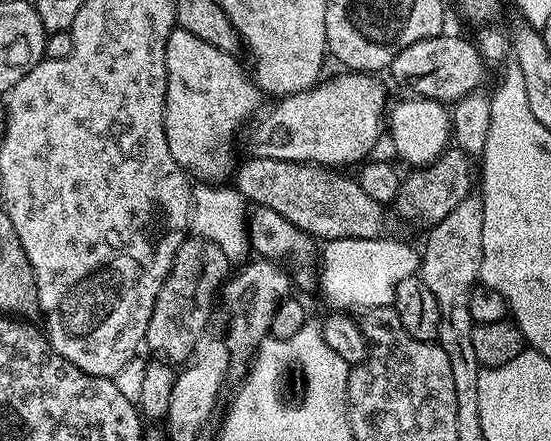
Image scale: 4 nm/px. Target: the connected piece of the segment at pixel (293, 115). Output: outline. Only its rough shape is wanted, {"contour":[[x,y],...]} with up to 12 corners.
{"contour":[[340,71],[246,129],[253,157],[342,167],[386,133],[378,78]]}

